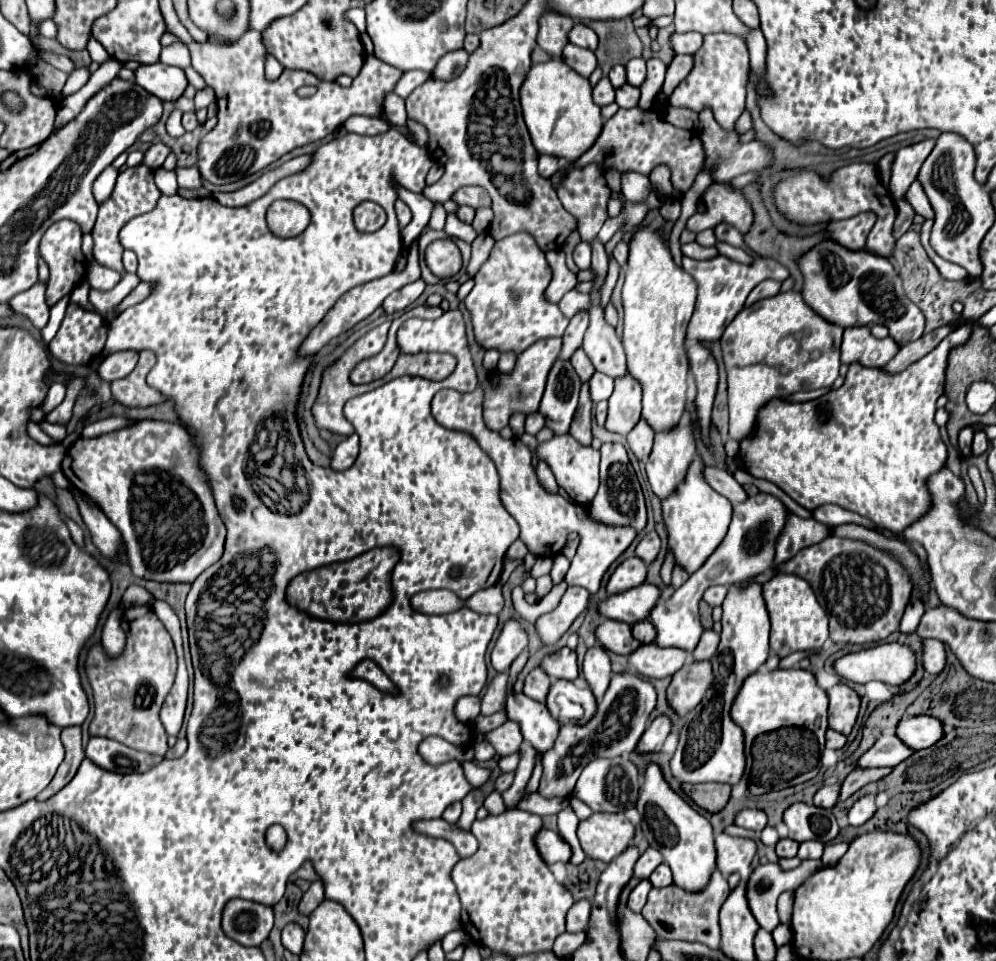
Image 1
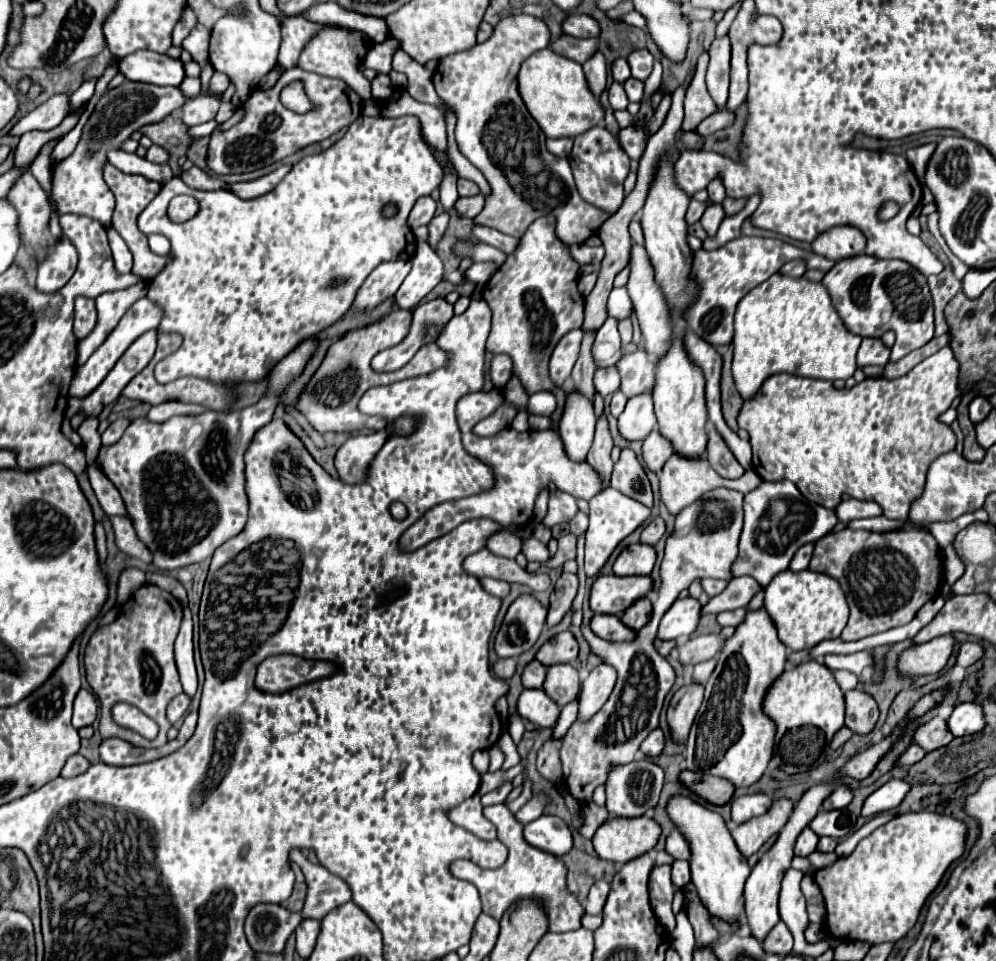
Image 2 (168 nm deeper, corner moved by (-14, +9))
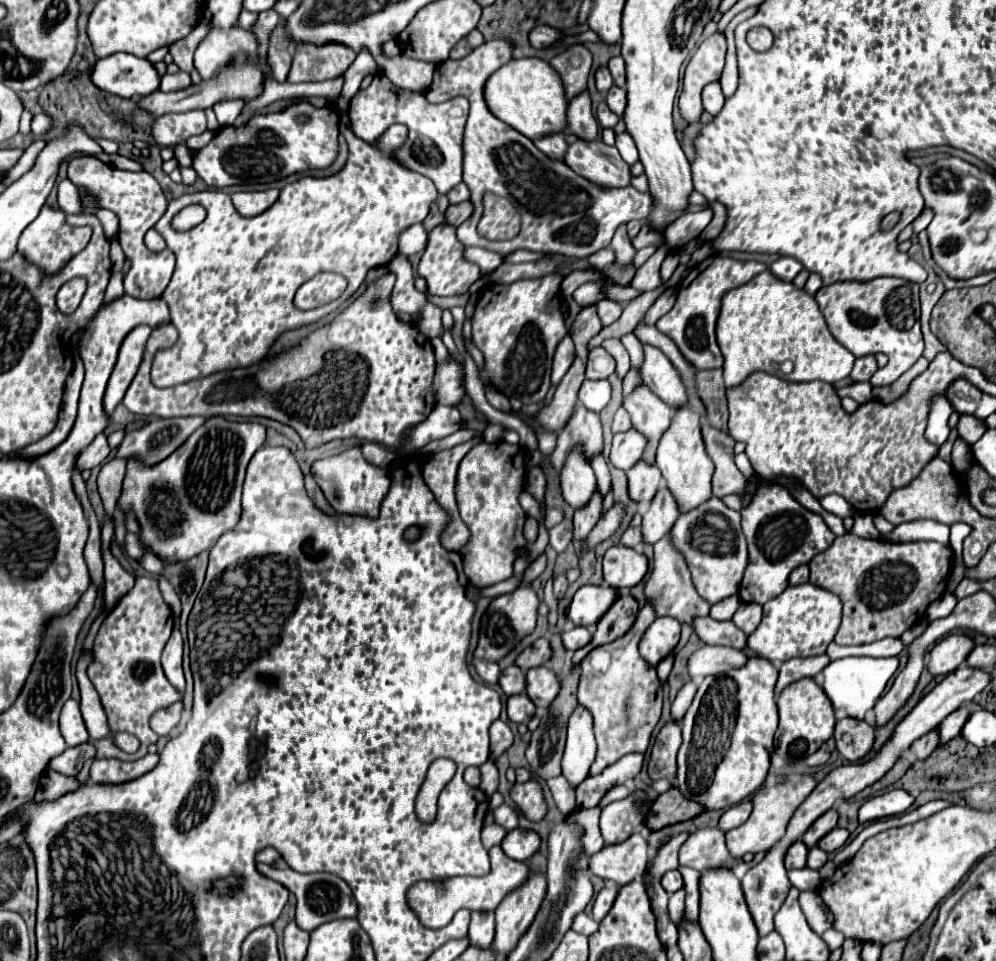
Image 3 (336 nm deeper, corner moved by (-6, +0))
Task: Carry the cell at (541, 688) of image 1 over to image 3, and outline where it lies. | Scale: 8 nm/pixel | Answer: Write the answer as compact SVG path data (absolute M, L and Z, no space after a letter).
M508 666L502 674L500 674L500 680L498 680L502 692L506 696L512 696L512 694L520 694L524 692L526 688L526 678L522 674L522 670L518 666Z

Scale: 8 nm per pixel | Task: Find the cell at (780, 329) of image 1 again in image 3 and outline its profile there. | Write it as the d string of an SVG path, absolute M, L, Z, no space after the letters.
M768 270L742 284L742 288L732 288L728 296L722 296L716 338L724 354L724 382L728 388L740 384L756 370L780 374L778 362L784 360L794 362L794 370L788 374L792 382L822 380L834 384L850 376L856 360L830 334L814 296L790 282L778 280Z

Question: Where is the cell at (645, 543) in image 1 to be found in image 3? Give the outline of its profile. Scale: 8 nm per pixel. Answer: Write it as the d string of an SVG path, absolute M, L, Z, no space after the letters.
M636 514L636 516L632 518L632 522L628 524L628 528L624 530L622 538L620 538L620 544L622 544L622 546L628 546L628 548L640 548L640 540L642 540L642 534L640 534L640 522L642 522L642 518L640 518L640 514Z

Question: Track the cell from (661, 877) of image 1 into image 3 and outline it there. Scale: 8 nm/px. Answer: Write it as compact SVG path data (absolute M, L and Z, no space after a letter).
M678 870L666 872L666 876L662 876L662 888L664 888L668 894L680 890L680 888L682 888L682 874L680 874Z

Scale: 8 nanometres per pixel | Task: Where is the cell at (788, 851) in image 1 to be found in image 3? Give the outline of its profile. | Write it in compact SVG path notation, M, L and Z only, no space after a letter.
M796 840L796 842L788 848L788 852L786 852L786 856L784 856L784 866L786 866L786 870L806 868L806 854L808 854L808 848L804 846L804 842L802 842L802 840Z

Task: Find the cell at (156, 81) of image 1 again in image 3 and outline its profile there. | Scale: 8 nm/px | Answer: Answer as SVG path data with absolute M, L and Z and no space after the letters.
M120 52L106 60L96 60L90 78L94 86L120 98L148 96L160 86L160 76L148 60Z

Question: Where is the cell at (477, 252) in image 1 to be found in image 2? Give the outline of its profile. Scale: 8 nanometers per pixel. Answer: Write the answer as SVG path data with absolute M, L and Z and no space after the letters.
M490 261L490 263L474 263L474 265L464 273L464 277L466 277L468 281L472 281L472 283L486 283L496 269L498 269L498 265L492 263L492 261Z

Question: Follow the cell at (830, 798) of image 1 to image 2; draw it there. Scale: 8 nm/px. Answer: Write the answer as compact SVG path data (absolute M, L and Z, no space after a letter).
M840 785L834 793L830 793L824 799L822 809L844 809L844 807L848 807L850 801L852 801L852 789L848 785Z

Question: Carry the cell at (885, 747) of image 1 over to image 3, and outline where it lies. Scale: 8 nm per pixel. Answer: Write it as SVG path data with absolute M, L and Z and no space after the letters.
M958 708L958 710L952 712L950 716L946 716L946 718L940 722L940 726L938 726L940 744L944 744L944 742L952 740L954 736L958 736L960 730L962 730L962 726L966 724L968 716L970 716L970 708Z

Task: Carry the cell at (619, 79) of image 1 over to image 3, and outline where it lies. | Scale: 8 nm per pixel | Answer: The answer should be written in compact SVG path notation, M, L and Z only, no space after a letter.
M598 68L598 70L596 70L596 88L598 88L600 92L606 92L606 90L610 90L612 84L614 84L614 82L612 82L612 76L610 76L608 68Z

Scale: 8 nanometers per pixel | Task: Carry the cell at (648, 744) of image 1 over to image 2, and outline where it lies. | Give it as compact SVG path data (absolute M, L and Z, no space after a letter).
M656 727L646 739L644 743L640 745L640 751L648 757L658 757L664 749L664 743L666 743L666 737L664 737L664 731L660 727Z

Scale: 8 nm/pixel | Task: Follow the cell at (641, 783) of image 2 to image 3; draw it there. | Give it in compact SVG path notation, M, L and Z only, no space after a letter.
M634 790L628 798L602 808L600 830L604 844L620 844L630 838L644 822L650 802L642 790Z

